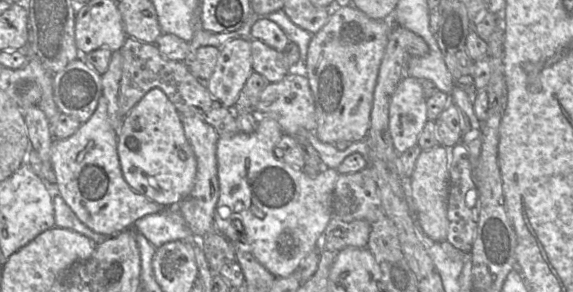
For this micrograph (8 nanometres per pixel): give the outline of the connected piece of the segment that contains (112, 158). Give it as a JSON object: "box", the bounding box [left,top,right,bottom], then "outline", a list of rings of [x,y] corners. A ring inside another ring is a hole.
{"box":[50,95,165,236],"outline":[[[104,95],[100,97],[94,114],[72,136],[54,138],[50,157],[56,176],[56,192],[78,219],[94,232],[116,236],[134,227],[138,219],[165,208],[132,190],[124,179],[118,156],[118,133],[110,124]]]}

